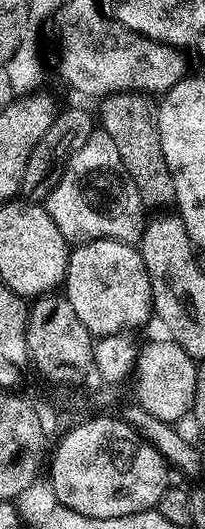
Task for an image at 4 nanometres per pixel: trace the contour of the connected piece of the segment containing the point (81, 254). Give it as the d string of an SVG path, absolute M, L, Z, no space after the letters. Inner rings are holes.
M90 239L70 250L63 294L75 308L75 317L79 317L79 321L83 321L83 325L87 325L95 337L114 335L120 331L132 332L137 329L133 327L143 326L153 315L151 281L147 277L140 250L134 244L120 243L114 239Z

